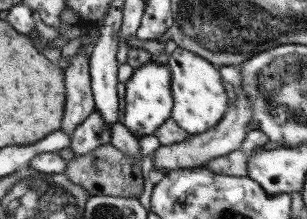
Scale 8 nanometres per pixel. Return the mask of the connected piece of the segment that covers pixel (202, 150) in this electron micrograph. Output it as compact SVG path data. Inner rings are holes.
M223 65L218 68L217 72L220 74L220 78L224 83L229 82L234 88L236 95L235 101L231 103L231 107L226 108L226 111L218 120L218 123L209 128L208 131L198 135L189 135L180 143L165 146L159 145L159 148L153 151L152 168L156 168L156 170L173 171L176 169L203 167L214 158L239 149L239 145L243 138L245 138L245 134L252 128L252 108L250 108L250 104L248 104L248 98L246 98L244 90L240 87L242 80L240 80L240 71L237 67Z

